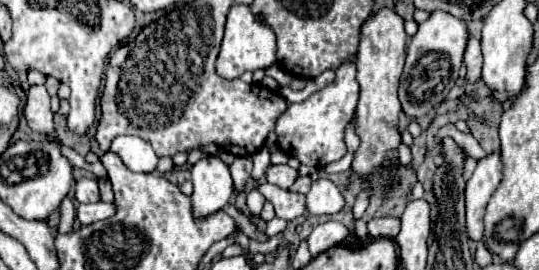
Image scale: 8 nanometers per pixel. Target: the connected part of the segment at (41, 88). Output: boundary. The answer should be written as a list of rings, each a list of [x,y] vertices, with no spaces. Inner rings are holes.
[[[33,85],[27,91],[23,115],[27,119],[27,125],[35,133],[41,133],[41,135],[53,133],[53,113],[49,107],[49,93],[45,85]]]

